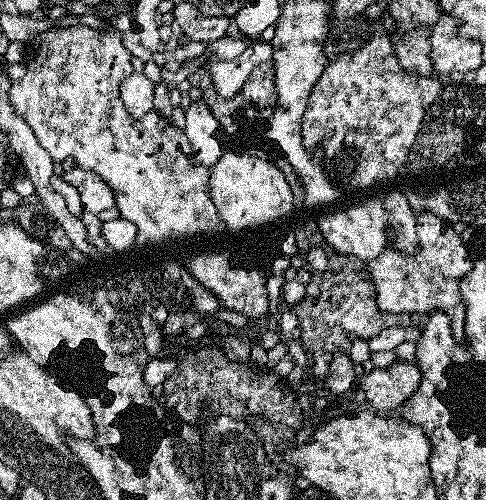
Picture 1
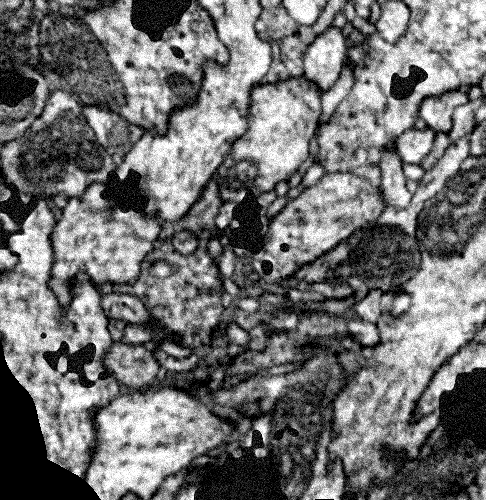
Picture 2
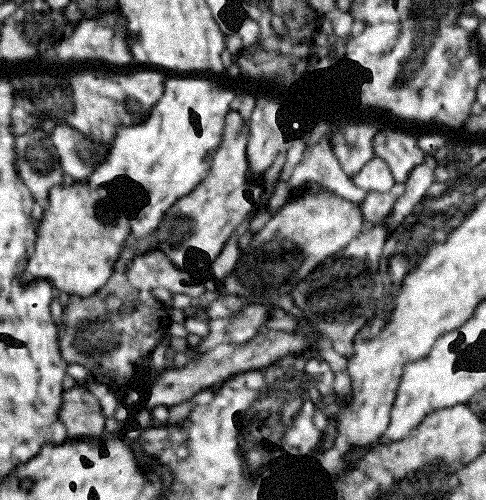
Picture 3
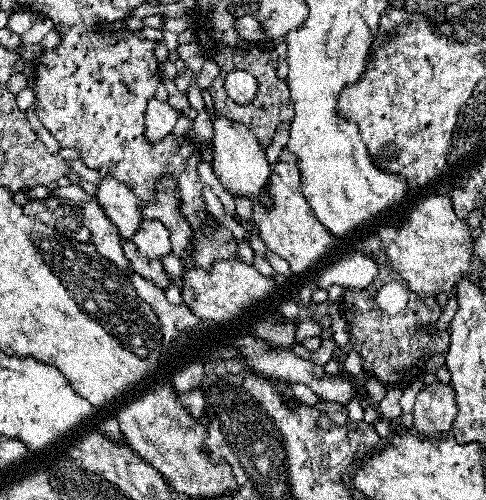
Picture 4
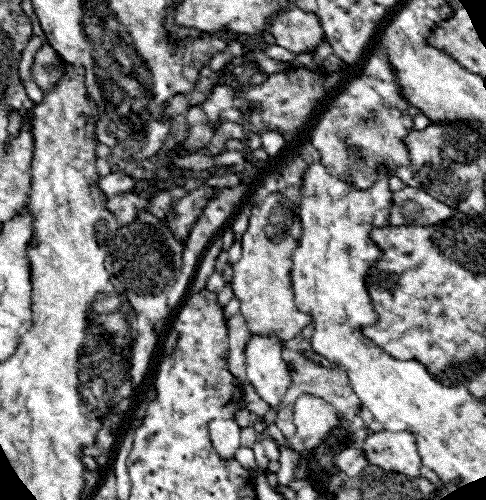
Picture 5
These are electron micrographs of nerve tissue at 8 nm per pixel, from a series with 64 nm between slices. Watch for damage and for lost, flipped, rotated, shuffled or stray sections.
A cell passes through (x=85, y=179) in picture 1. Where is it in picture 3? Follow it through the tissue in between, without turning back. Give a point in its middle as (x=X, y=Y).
(x=400, y=149)

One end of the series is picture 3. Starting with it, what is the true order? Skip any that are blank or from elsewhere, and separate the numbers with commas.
3, 4, 5, 2, 1

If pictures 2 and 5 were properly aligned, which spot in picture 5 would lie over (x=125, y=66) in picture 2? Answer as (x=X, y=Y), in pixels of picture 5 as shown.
(x=438, y=269)

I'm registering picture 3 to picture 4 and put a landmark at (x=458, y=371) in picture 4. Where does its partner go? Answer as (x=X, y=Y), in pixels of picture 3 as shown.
(x=57, y=377)

